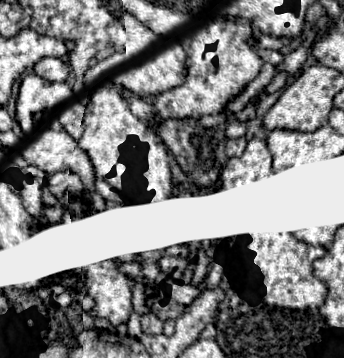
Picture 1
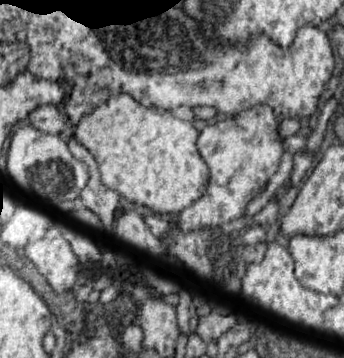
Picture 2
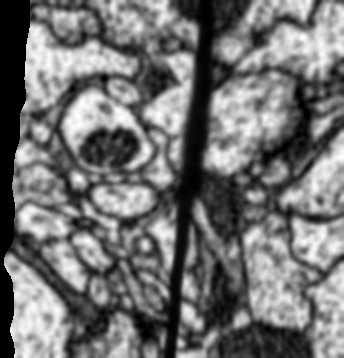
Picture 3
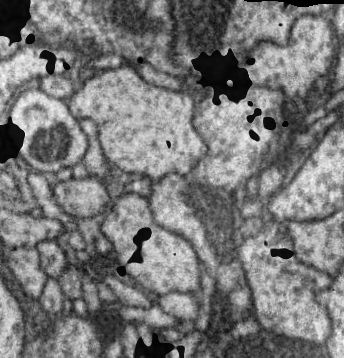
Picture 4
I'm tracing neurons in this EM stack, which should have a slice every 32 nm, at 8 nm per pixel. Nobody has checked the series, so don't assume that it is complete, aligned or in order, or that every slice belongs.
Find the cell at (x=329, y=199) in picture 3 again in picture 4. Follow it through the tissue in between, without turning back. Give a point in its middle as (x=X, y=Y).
(x=318, y=191)

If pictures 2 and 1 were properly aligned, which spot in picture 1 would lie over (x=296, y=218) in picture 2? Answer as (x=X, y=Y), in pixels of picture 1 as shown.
(x=275, y=118)

